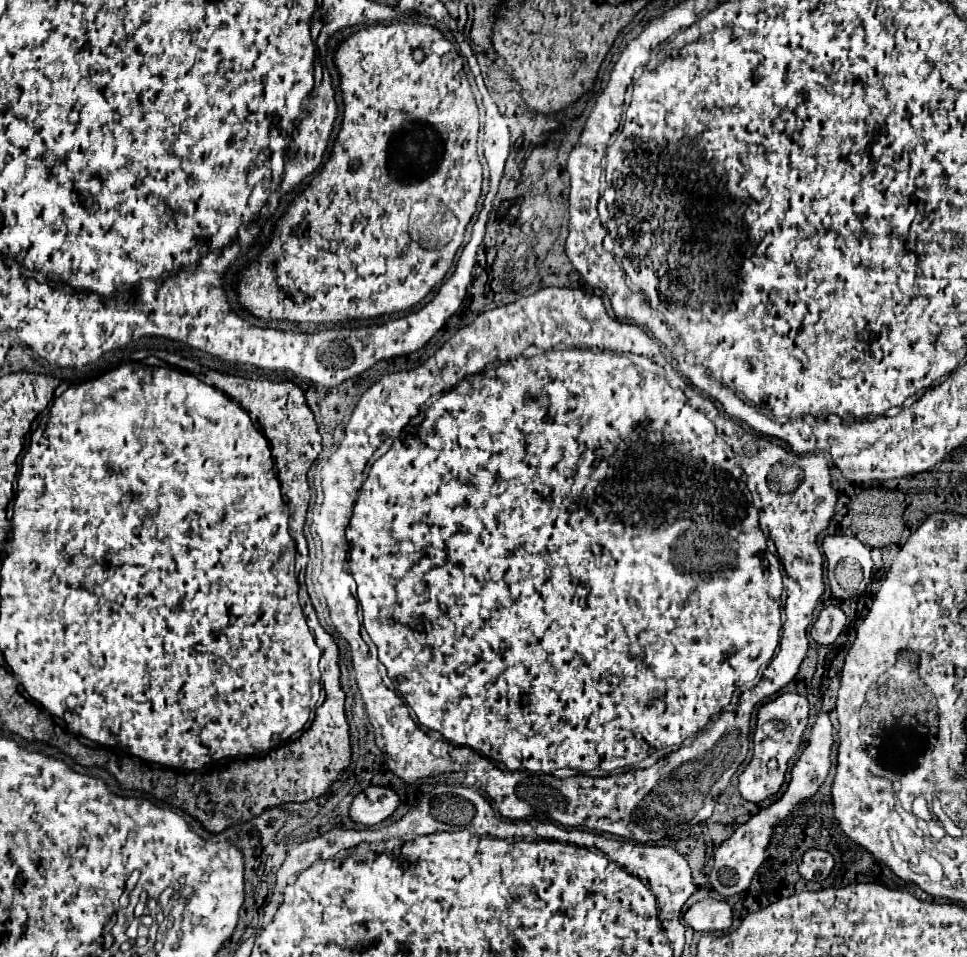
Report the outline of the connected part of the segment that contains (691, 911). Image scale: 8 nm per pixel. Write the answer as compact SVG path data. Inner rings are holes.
M706 898L686 910L684 922L696 932L722 932L732 926L732 908L724 900Z

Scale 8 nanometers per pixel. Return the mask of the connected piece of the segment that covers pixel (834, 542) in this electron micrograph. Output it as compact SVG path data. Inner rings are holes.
M826 536L822 542L822 550L826 554L832 596L838 600L848 600L848 598L860 596L866 590L866 584L870 582L870 576L872 576L870 550L852 536Z

